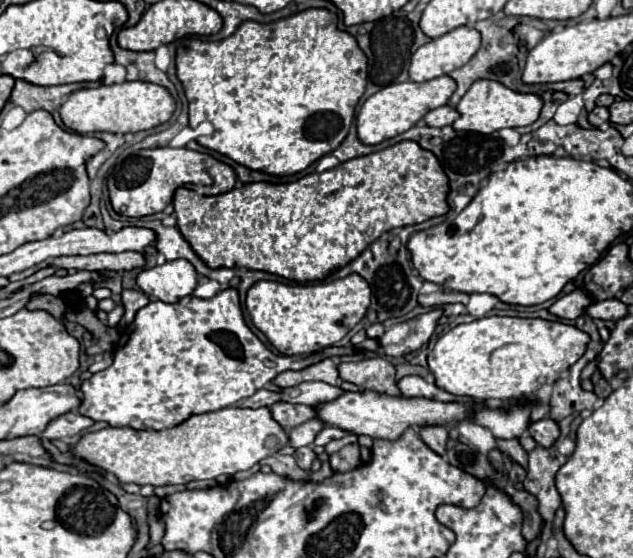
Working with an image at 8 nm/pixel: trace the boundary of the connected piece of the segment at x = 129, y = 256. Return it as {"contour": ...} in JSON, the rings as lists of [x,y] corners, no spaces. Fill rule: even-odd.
{"contour":[[[123,251],[123,253],[95,253],[95,255],[69,255],[69,257],[57,257],[53,263],[49,263],[53,267],[61,267],[61,269],[77,269],[77,271],[131,271],[131,269],[139,269],[145,267],[145,257],[143,253],[137,251]]]}

